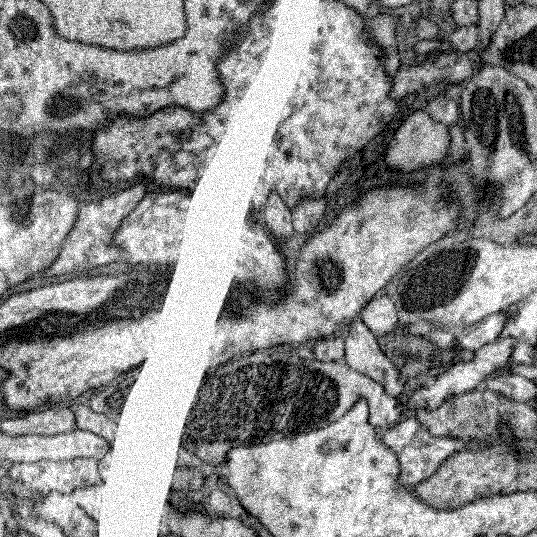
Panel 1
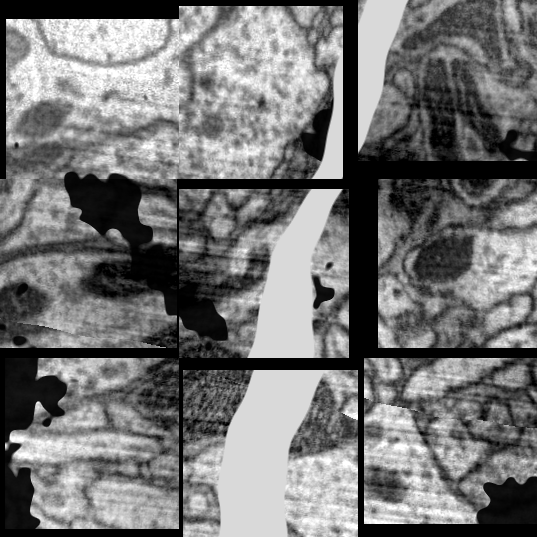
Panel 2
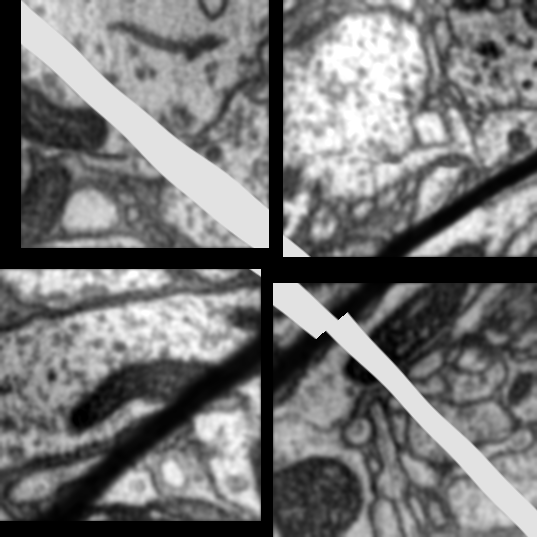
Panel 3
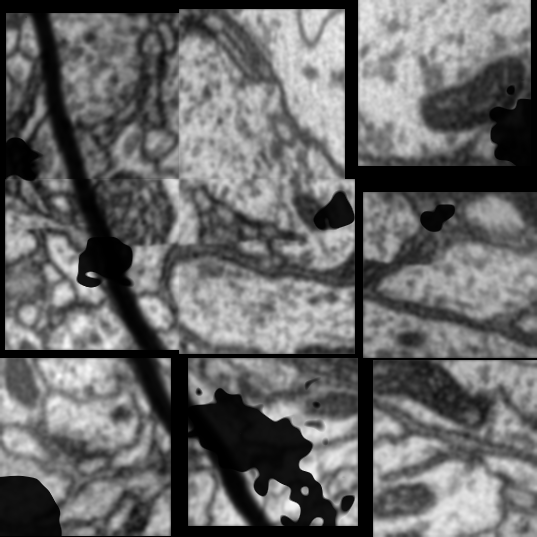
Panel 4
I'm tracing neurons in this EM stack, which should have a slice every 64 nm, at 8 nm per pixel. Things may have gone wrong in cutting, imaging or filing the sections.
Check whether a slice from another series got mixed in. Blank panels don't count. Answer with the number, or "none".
none

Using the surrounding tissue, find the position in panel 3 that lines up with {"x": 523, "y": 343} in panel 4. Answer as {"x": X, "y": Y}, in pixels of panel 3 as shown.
{"x": 19, "y": 332}

